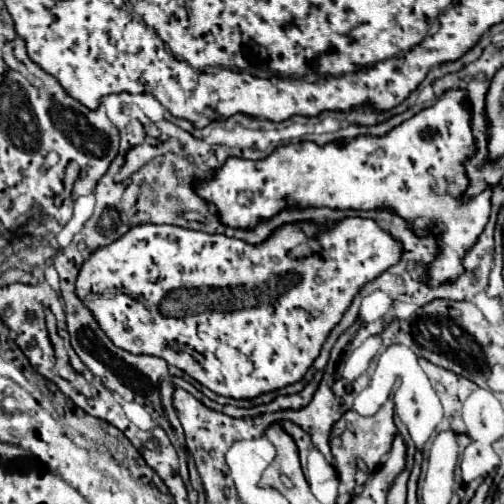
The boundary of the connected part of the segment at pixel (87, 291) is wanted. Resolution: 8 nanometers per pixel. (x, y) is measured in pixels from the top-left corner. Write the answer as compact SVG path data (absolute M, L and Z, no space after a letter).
M347 217L347 219L339 221L335 227L327 229L325 233L317 233L313 239L309 239L301 231L301 225L297 225L297 223L283 225L273 237L269 237L261 245L249 245L249 243L243 243L243 241L233 239L233 237L209 235L209 233L203 233L203 231L183 229L183 227L177 227L177 225L151 225L149 223L149 225L131 227L121 239L117 239L117 241L105 245L105 247L99 247L81 265L77 281L75 281L75 295L81 299L81 303L85 307L89 307L89 311L97 319L99 327L109 335L109 339L117 347L121 347L121 349L125 349L133 355L161 357L169 365L179 367L189 377L193 377L195 381L199 381L203 387L211 389L217 395L233 397L233 399L255 399L263 393L277 391L281 387L287 387L287 385L293 385L293 383L301 381L301 377L307 373L307 369L317 359L317 355L321 351L321 345L325 343L329 331L341 321L341 315L345 313L345 309L349 307L349 303L353 301L357 291L367 281L373 281L377 275L381 275L391 265L395 265L399 261L399 257L401 257L401 243L391 239L375 221L361 219L361 217Z

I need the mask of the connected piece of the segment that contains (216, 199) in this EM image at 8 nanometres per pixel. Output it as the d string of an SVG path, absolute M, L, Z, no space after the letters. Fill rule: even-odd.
M449 89L445 91L435 105L429 109L419 111L411 119L403 121L399 127L393 127L387 135L373 137L353 137L353 139L341 139L327 145L317 143L289 143L283 147L277 147L271 155L267 155L261 161L249 161L241 157L229 157L213 177L197 177L193 181L193 189L209 207L217 211L217 217L227 227L235 229L249 229L257 227L261 219L271 219L279 215L285 207L329 207L329 209L355 209L355 211L375 211L375 209L391 209L405 221L409 221L411 231L417 237L431 235L433 227L439 227L443 233L439 233L437 249L439 253L429 263L429 279L425 285L437 287L455 281L463 273L461 259L465 257L467 249L473 247L473 243L483 233L487 221L489 221L489 209L491 209L491 189L485 189L483 193L463 199L465 191L469 187L469 179L465 173L465 161L471 159L477 153L475 139L471 133L471 103L467 91L461 89Z

